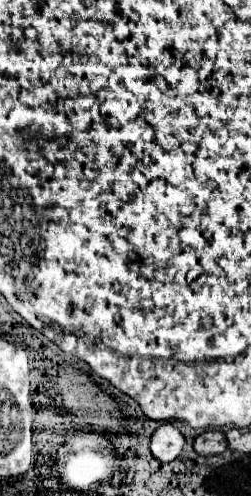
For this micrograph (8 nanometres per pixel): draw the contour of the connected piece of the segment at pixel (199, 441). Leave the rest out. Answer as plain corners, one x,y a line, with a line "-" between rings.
209,429
195,439
193,447
201,455
217,455
217,453
223,453
227,449
227,439
225,439
225,433

